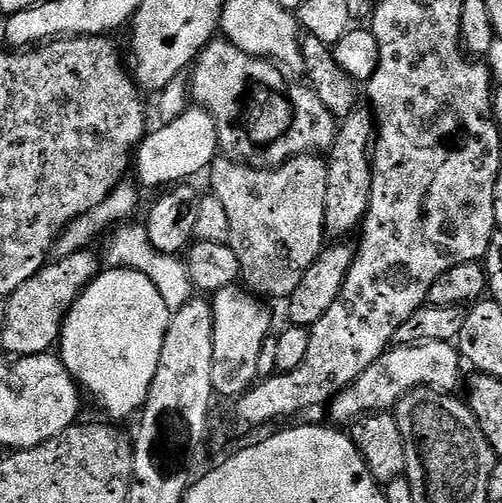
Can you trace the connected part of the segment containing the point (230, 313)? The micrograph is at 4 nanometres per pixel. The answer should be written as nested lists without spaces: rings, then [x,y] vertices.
[[[236,284],[213,293],[212,303],[214,312],[213,388],[217,395],[236,398],[243,395],[259,377],[260,356],[272,320],[267,308],[263,305],[265,303]]]

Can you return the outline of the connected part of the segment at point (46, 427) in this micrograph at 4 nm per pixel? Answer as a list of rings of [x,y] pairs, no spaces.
[[[42,352],[21,356],[15,362],[17,364],[7,365],[4,380],[8,380],[8,388],[16,392],[16,396],[12,396],[12,412],[28,412],[28,416],[24,416],[24,420],[28,420],[28,428],[36,424],[36,436],[28,436],[28,440],[46,442],[77,423],[76,411],[80,408],[80,400],[76,397],[78,384],[59,355]]]

